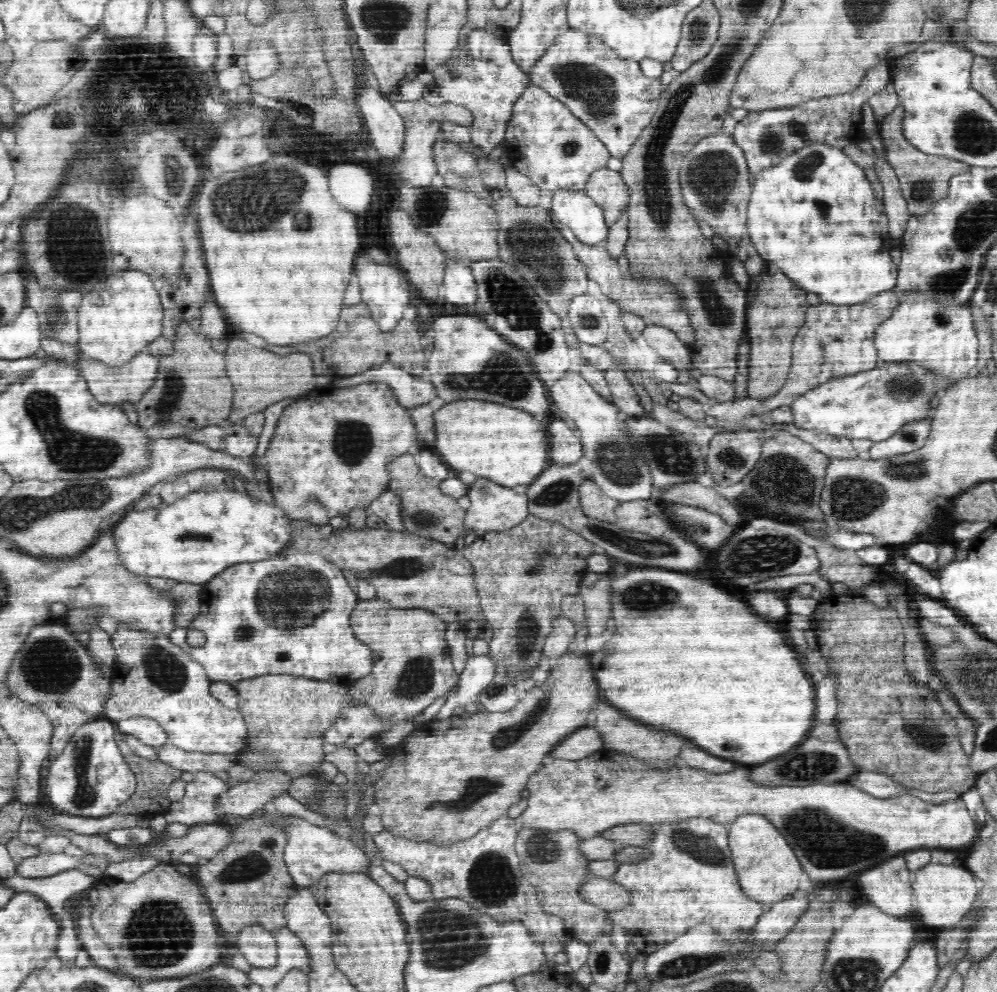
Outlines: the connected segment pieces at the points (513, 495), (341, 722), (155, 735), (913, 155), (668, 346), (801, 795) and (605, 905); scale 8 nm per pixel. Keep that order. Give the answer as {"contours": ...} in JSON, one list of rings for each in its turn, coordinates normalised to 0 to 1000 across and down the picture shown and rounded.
{"contours":[[[[477,482],[475,487],[470,489],[468,499],[472,510],[466,515],[464,538],[455,548],[455,551],[461,556],[466,547],[469,547],[464,543],[467,537],[477,536],[479,541],[482,541],[488,536],[516,532],[531,519],[528,497],[518,497],[514,492],[506,491],[497,487],[497,485],[489,484],[489,482]]],[[[361,710],[345,711],[338,725],[330,731],[325,746],[353,755],[381,734],[382,729],[374,724],[374,718],[370,713]]],[[[130,723],[115,732],[119,740],[132,740],[146,751],[159,753],[169,748],[166,737],[152,723]]],[[[901,106],[885,123],[881,126],[881,133],[884,136],[886,149],[888,150],[888,160],[891,165],[897,168],[897,173],[903,182],[905,198],[909,201],[911,212],[914,217],[926,217],[930,215],[935,207],[946,200],[952,191],[952,181],[959,174],[966,174],[974,167],[964,161],[941,156],[931,155],[921,151],[913,145],[907,138],[906,122],[908,119],[907,108]]],[[[650,327],[643,338],[646,346],[654,349],[663,361],[670,363],[681,374],[694,369],[692,351],[681,343],[681,340],[665,328]]],[[[600,756],[594,760],[583,764],[582,766],[564,766],[556,765],[553,770],[542,772],[541,776],[530,785],[528,818],[523,822],[525,835],[542,835],[549,837],[563,837],[563,836],[574,836],[584,846],[596,845],[596,843],[602,842],[605,838],[611,837],[612,835],[636,830],[649,830],[658,832],[675,831],[683,829],[689,826],[714,826],[715,829],[724,832],[733,831],[736,827],[740,826],[740,823],[745,823],[747,820],[761,820],[764,823],[770,823],[769,827],[785,841],[786,846],[793,852],[794,858],[801,865],[802,872],[806,879],[810,880],[810,884],[814,890],[818,892],[832,891],[832,887],[837,887],[839,891],[839,885],[847,885],[855,879],[865,879],[865,877],[871,877],[871,875],[881,874],[883,869],[889,869],[891,865],[897,865],[897,863],[905,863],[905,859],[911,859],[911,857],[921,857],[921,855],[961,855],[961,853],[969,853],[973,849],[977,849],[981,845],[984,839],[984,834],[980,829],[977,829],[977,825],[973,823],[973,817],[969,817],[969,810],[964,806],[953,806],[945,810],[932,810],[923,806],[920,802],[909,801],[891,804],[881,805],[874,802],[870,798],[859,794],[858,791],[854,791],[851,788],[847,789],[820,789],[816,788],[810,792],[796,793],[794,792],[762,792],[762,790],[756,790],[750,782],[750,776],[746,774],[738,774],[734,778],[728,778],[728,780],[712,780],[707,776],[700,776],[698,773],[686,772],[686,770],[680,767],[671,768],[670,771],[652,770],[646,767],[644,764],[627,761],[626,759],[618,759],[614,756]]],[[[596,884],[584,893],[584,902],[594,911],[611,919],[622,917],[634,909],[632,898],[624,892],[606,884]]]]}

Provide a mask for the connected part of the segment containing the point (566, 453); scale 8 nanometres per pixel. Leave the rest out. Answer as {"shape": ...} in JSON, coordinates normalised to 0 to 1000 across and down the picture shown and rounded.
{"shape":[[[554,423],[550,429],[554,440],[554,466],[556,468],[578,468],[586,459],[583,439],[579,430],[570,427],[570,423]]]}

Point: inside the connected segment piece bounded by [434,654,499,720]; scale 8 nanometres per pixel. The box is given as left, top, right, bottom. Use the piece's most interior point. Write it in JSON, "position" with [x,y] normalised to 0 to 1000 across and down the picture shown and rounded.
{"position":[480,677]}

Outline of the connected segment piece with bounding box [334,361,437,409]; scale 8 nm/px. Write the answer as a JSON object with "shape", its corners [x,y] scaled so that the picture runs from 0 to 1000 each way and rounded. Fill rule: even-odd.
{"shape":[[[390,364],[371,370],[354,379],[337,381],[335,389],[337,391],[351,391],[357,387],[371,385],[385,385],[391,388],[396,395],[396,400],[406,412],[429,407],[438,400],[436,388],[433,387],[429,379],[414,379],[409,377],[404,369],[395,368]]]}

